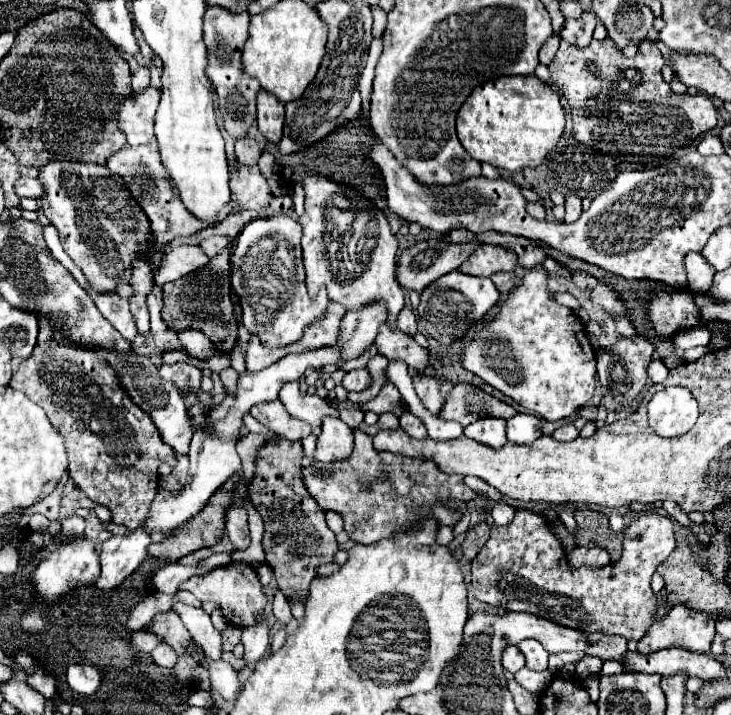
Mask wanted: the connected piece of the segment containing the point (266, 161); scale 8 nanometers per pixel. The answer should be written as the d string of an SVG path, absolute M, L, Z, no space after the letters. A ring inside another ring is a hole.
M262 154L258 160L258 168L262 172L262 176L272 178L274 176L274 156L272 154Z

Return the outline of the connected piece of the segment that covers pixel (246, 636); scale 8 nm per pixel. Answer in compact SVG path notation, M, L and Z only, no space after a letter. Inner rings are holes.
M260 620L260 624L256 626L244 628L242 644L244 644L244 662L246 664L256 664L264 654L268 654L270 636L268 636L266 620Z

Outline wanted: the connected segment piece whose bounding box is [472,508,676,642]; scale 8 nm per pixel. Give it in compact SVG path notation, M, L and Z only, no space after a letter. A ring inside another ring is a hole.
M520 508L516 510L516 518L512 524L492 526L488 542L472 562L472 590L478 600L492 606L502 606L510 612L528 612L568 628L578 628L586 634L600 630L604 634L620 634L626 640L638 642L652 624L658 606L656 596L650 588L650 578L656 572L656 566L672 554L674 546L676 540L672 518L658 512L644 512L624 530L624 552L620 562L602 568L572 568L566 560L566 552L560 540L552 534L546 520L532 510Z

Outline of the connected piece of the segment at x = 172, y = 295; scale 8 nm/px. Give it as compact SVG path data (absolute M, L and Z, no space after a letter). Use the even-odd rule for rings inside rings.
M224 250L210 260L208 266L186 274L174 282L166 282L162 286L162 320L164 324L174 330L182 332L184 328L196 328L204 332L214 348L220 354L230 354L236 344L236 320L234 308L230 300L230 252Z

